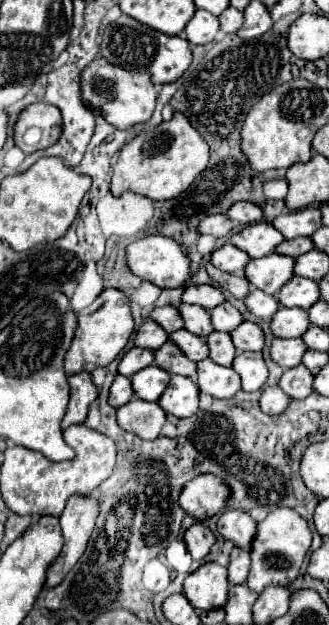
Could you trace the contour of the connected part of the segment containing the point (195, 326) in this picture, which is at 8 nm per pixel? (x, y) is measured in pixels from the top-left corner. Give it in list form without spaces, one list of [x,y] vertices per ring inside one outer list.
[[[181,304],[179,310],[181,310],[181,316],[185,320],[185,330],[189,330],[201,338],[207,338],[215,330],[211,324],[211,314],[205,308]]]

